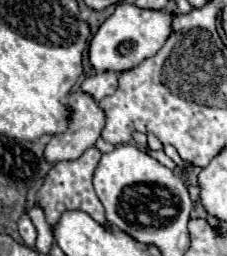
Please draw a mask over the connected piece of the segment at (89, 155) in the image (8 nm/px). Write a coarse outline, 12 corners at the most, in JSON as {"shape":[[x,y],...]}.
{"shape":[[102,154],[58,162],[36,202],[56,224],[64,210],[108,224],[92,174]]}

